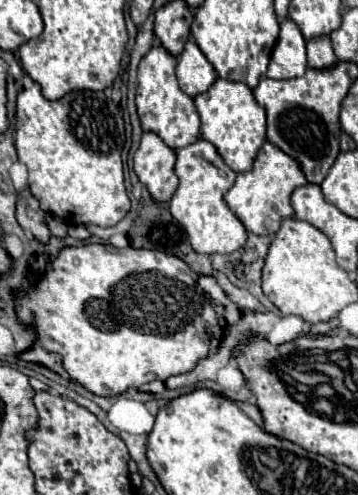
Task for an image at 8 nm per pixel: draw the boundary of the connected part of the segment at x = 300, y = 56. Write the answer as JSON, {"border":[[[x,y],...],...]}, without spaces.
{"border":[[[292,19],[280,23],[280,37],[272,51],[268,77],[270,79],[294,79],[306,71],[306,41]]]}

